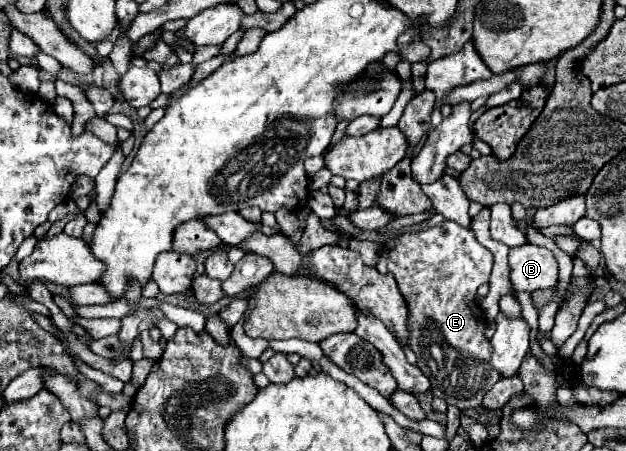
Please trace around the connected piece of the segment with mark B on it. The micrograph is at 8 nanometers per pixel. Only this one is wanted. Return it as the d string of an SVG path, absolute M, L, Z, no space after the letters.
M529 242L509 250L509 270L517 292L555 288L559 280L559 264L553 252Z

